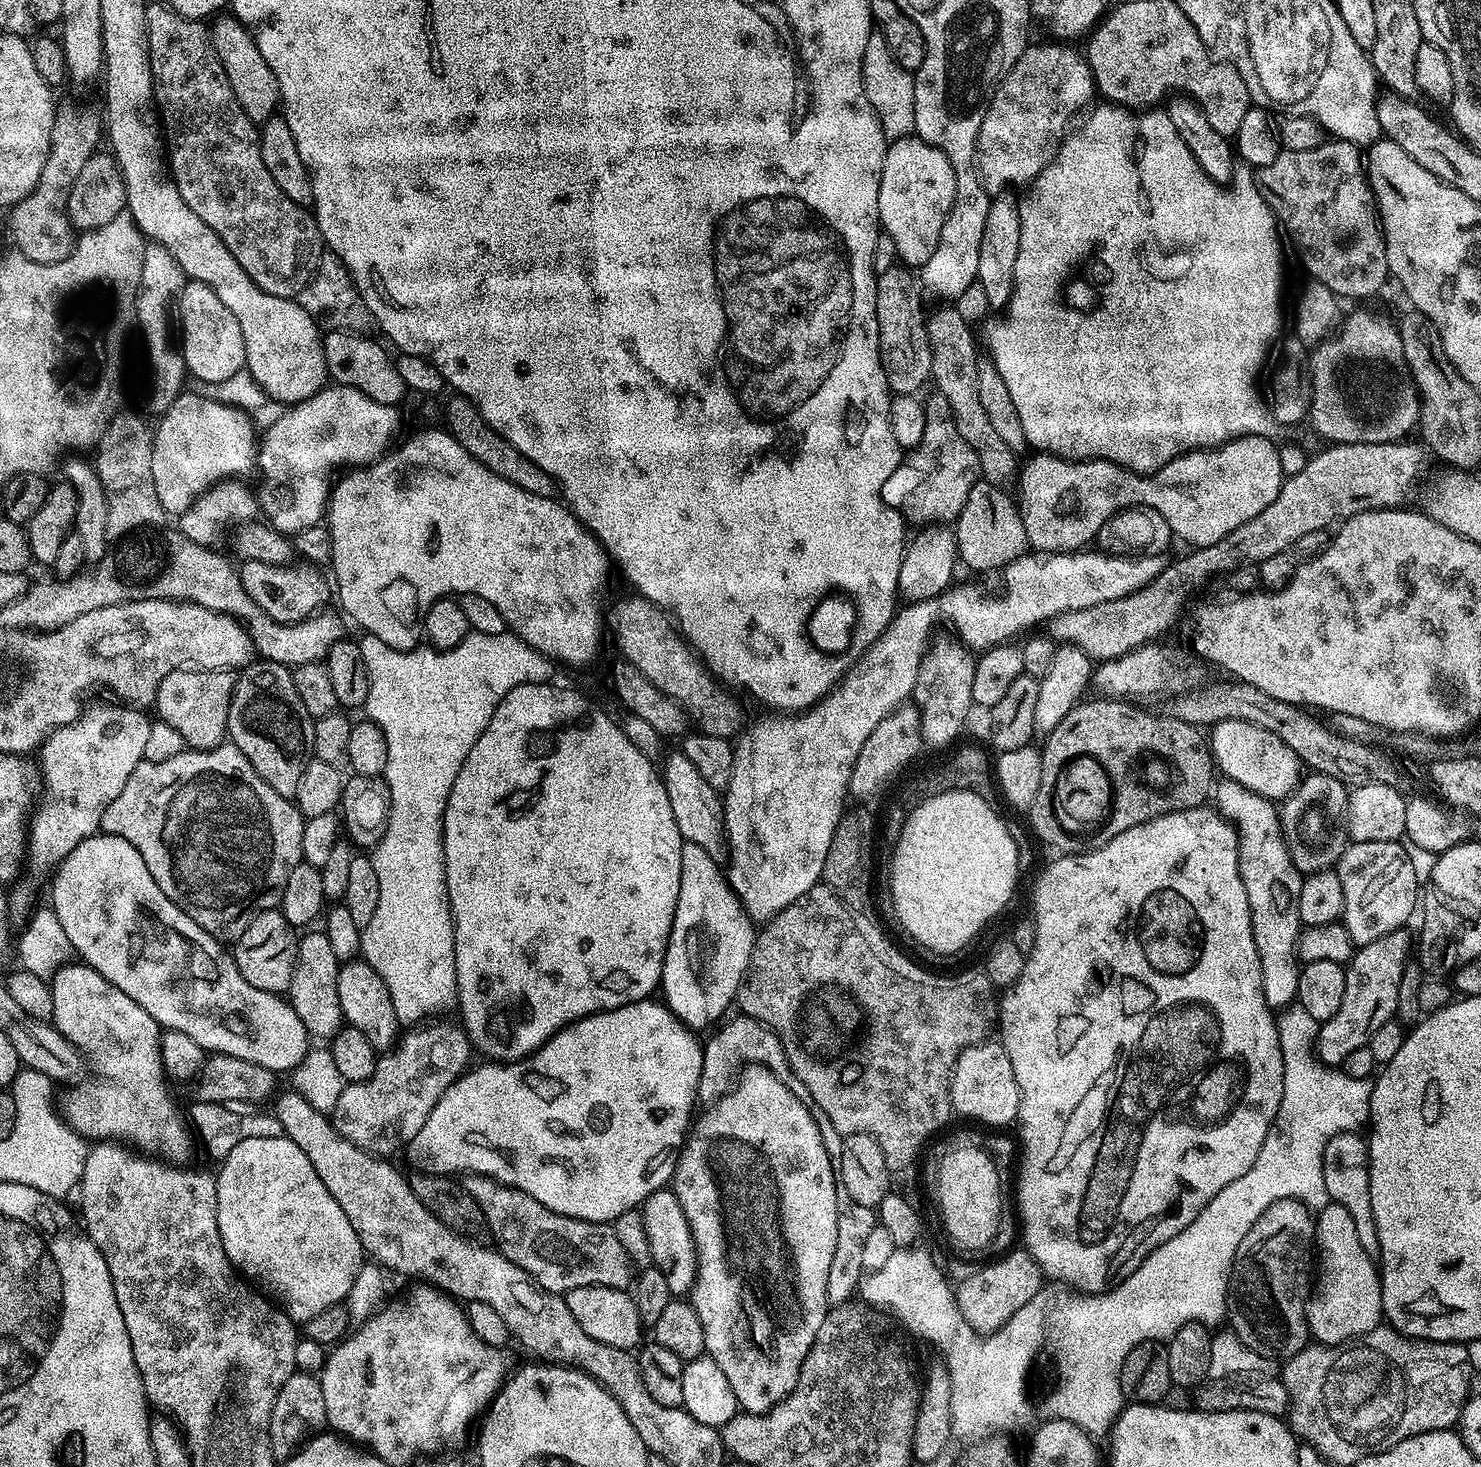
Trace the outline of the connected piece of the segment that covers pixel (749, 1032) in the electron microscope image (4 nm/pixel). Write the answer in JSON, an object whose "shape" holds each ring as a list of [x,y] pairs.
{"shape":[[[743,1014],[736,1016],[718,1032],[713,1031],[710,1034],[713,1034],[710,1040],[708,1042],[706,1040],[703,1045],[704,1057],[702,1058],[702,1078],[698,1089],[699,1099],[704,1102],[719,1099],[728,1090],[730,1081],[737,1075],[738,1069],[745,1062],[763,1064],[808,1107],[818,1130],[822,1134],[822,1142],[826,1146],[829,1156],[839,1158],[842,1154],[842,1142],[845,1137],[838,1130],[834,1130],[834,1122],[830,1122],[826,1110],[822,1110],[822,1106],[818,1106],[818,1102],[814,1102],[814,1094],[810,1094],[810,1090],[806,1090],[806,1082],[802,1082],[802,1078],[798,1078],[798,1074],[794,1074],[794,1070],[786,1058],[784,1044],[778,1038],[776,1032],[749,1016]]]}

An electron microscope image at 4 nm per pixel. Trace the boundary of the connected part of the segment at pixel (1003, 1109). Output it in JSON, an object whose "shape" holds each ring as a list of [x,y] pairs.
{"shape":[[[983,1040],[979,1044],[971,1044],[963,1048],[956,1065],[952,1068],[952,1079],[948,1085],[948,1093],[952,1096],[952,1111],[972,1120],[981,1120],[984,1124],[1008,1124],[1016,1120],[1020,1105],[1018,1082],[1014,1078],[1014,1066],[1010,1066],[1010,1058],[1004,1045],[999,1041]]]}

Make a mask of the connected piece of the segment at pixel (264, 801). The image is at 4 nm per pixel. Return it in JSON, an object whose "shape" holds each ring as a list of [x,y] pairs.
{"shape":[[[221,742],[215,748],[179,752],[174,758],[166,758],[166,762],[144,760],[137,764],[135,770],[126,778],[126,784],[122,786],[114,802],[106,806],[100,819],[100,827],[109,836],[126,838],[126,842],[130,842],[130,846],[134,846],[134,850],[142,854],[142,862],[146,862],[150,878],[158,882],[158,890],[162,890],[162,894],[166,894],[166,898],[177,904],[191,920],[198,922],[207,932],[216,934],[219,933],[219,928],[228,928],[236,923],[239,925],[245,917],[257,910],[272,910],[279,905],[286,886],[286,878],[290,878],[290,870],[294,870],[294,866],[301,864],[304,858],[302,854],[304,821],[304,815],[299,812],[292,800],[282,798],[282,794],[274,794],[274,790],[270,790],[270,786],[266,786],[266,782],[258,778],[254,766],[250,766],[242,750],[238,750],[231,742]]]}

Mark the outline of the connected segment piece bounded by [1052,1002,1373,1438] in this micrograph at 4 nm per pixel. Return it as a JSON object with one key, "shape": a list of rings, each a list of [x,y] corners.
{"shape":[[[1298,1002],[1290,1003],[1287,1008],[1279,1013],[1276,1029],[1278,1030],[1278,1042],[1282,1046],[1282,1062],[1284,1063],[1282,1102],[1278,1106],[1278,1114],[1270,1126],[1270,1130],[1266,1134],[1266,1142],[1262,1142],[1262,1150],[1258,1150],[1258,1158],[1254,1162],[1254,1166],[1250,1166],[1250,1170],[1246,1170],[1246,1174],[1242,1174],[1242,1178],[1234,1178],[1234,1182],[1230,1182],[1230,1186],[1222,1186],[1222,1190],[1218,1190],[1218,1194],[1214,1194],[1214,1198],[1210,1198],[1210,1202],[1202,1210],[1202,1214],[1198,1214],[1198,1218],[1194,1218],[1194,1222],[1190,1222],[1190,1226],[1186,1226],[1186,1230],[1182,1230],[1182,1234],[1174,1234],[1174,1238],[1170,1238],[1170,1242],[1162,1242],[1162,1246],[1158,1246],[1158,1250],[1154,1250],[1148,1255],[1142,1262],[1142,1266],[1138,1266],[1138,1270],[1134,1270],[1134,1274],[1130,1274],[1119,1284],[1101,1291],[1099,1294],[1073,1295],[1076,1296],[1073,1300],[1068,1300],[1061,1306],[1060,1313],[1056,1316],[1056,1325],[1052,1328],[1052,1344],[1056,1354],[1056,1372],[1060,1375],[1060,1381],[1057,1382],[1056,1389],[1052,1392],[1052,1408],[1056,1411],[1053,1413],[1059,1419],[1074,1422],[1076,1426],[1093,1438],[1107,1437],[1111,1433],[1113,1424],[1126,1407],[1124,1393],[1120,1390],[1120,1371],[1126,1354],[1130,1354],[1130,1350],[1134,1350],[1134,1346],[1138,1346],[1147,1340],[1167,1341],[1179,1328],[1193,1322],[1205,1326],[1225,1323],[1228,1315],[1228,1277],[1232,1274],[1232,1263],[1238,1254],[1238,1246],[1242,1246],[1242,1238],[1246,1238],[1246,1234],[1250,1234],[1250,1226],[1254,1226],[1254,1222],[1258,1222],[1258,1218],[1275,1200],[1302,1200],[1309,1210],[1319,1210],[1330,1203],[1326,1190],[1326,1178],[1322,1174],[1324,1151],[1330,1142],[1330,1138],[1334,1138],[1339,1132],[1360,1132],[1363,1129],[1363,1124],[1365,1127],[1369,1123],[1368,1115],[1370,1114],[1373,1081],[1371,1079],[1350,1078],[1339,1067],[1329,1066],[1320,1061],[1320,1057],[1316,1055],[1316,1038],[1320,1035],[1320,1026],[1321,1021],[1310,1018],[1310,1014],[1306,1014],[1306,1010],[1302,1010],[1302,1006]]]}

